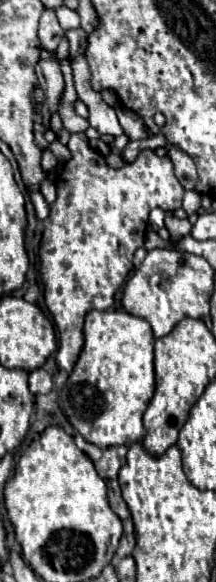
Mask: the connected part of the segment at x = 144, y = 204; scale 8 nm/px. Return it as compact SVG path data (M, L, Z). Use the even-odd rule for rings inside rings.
M74 133L68 141L68 149L72 157L64 163L62 171L56 173L56 201L50 203L50 215L42 221L44 233L40 241L40 277L44 281L46 307L52 313L60 333L56 363L60 369L70 373L84 345L82 327L86 313L92 309L106 311L114 303L116 289L126 281L132 269L134 251L144 245L148 213L156 207L162 207L166 211L182 207L184 189L174 175L172 161L168 157L154 155L150 149L142 151L134 163L126 163L120 169L108 167L106 159L90 147L84 133Z

